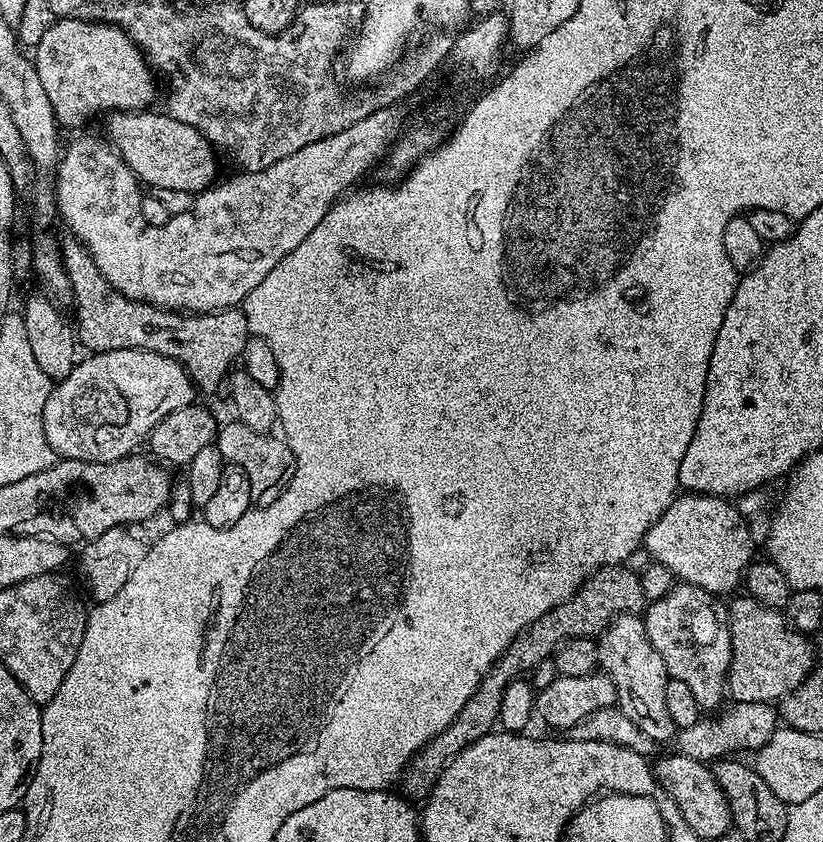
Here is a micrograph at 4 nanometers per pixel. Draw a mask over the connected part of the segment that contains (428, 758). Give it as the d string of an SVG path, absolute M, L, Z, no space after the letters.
M628 566L599 568L593 576L584 581L584 585L567 604L559 604L554 610L542 614L538 622L529 626L528 630L504 651L503 656L496 659L496 665L484 675L484 681L472 695L472 700L462 706L458 718L408 763L402 773L403 795L412 802L427 800L429 792L436 785L436 779L442 774L442 770L446 770L448 763L458 754L462 754L462 750L478 742L478 738L494 731L500 719L500 703L511 680L517 679L521 674L528 674L524 672L538 667L543 660L551 661L556 649L567 640L599 637L615 616L640 614L645 607L642 582L635 571L632 573Z

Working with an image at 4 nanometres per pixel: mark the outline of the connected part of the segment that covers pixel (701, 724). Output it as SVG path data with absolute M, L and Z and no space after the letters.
M742 702L733 703L731 707L725 707L719 713L721 716L717 720L701 718L698 722L694 722L694 726L679 729L674 737L675 751L686 758L715 762L721 758L731 757L733 754L740 754L743 748L749 750L761 748L776 733L778 712L772 704Z

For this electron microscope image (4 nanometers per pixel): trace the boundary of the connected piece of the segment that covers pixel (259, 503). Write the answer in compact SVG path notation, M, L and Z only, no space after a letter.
M232 418L229 424L219 425L214 441L222 458L229 465L241 468L250 482L250 498L258 508L271 508L272 503L284 493L296 472L296 459L283 439L267 432L250 430L246 422Z

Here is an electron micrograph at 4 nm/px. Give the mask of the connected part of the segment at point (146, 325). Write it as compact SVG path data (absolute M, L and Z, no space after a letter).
M68 238L68 241L65 239L62 244L62 251L64 253L64 273L68 276L68 287L70 289L70 300L71 303L76 303L76 320L74 316L74 335L81 345L84 344L88 347L87 351L89 353L93 352L109 352L110 350L146 350L147 352L157 352L162 354L166 358L174 358L179 362L179 364L188 371L189 376L192 378L192 383L197 389L200 388L204 392L212 392L220 384L220 379L225 376L226 373L233 367L232 363L243 354L244 351L248 348L248 340L250 341L250 333L248 330L248 323L246 322L246 314L239 307L235 308L223 308L220 312L198 312L195 314L185 314L183 312L173 312L170 308L155 308L153 304L147 304L141 300L131 300L126 298L118 290L114 290L110 286L110 282L106 282L106 278L102 278L102 274L98 270L98 266L94 262L94 258L86 250L86 246L77 242L75 239Z

